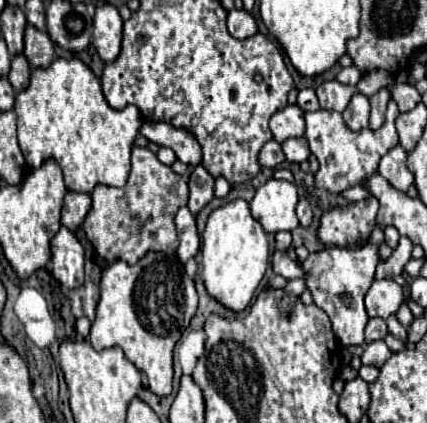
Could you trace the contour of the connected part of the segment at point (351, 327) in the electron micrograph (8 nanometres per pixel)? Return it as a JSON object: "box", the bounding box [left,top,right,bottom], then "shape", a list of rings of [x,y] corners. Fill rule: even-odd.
{"box":[303,226,383,346],"shape":[[[375,226],[371,240],[363,248],[325,248],[321,252],[309,254],[309,258],[303,262],[303,270],[307,270],[307,288],[311,290],[313,302],[323,308],[333,324],[333,332],[339,338],[343,346],[363,346],[363,330],[369,320],[363,296],[369,290],[371,282],[375,280],[375,266],[379,264],[377,256],[377,244],[383,242],[383,230]]]}

